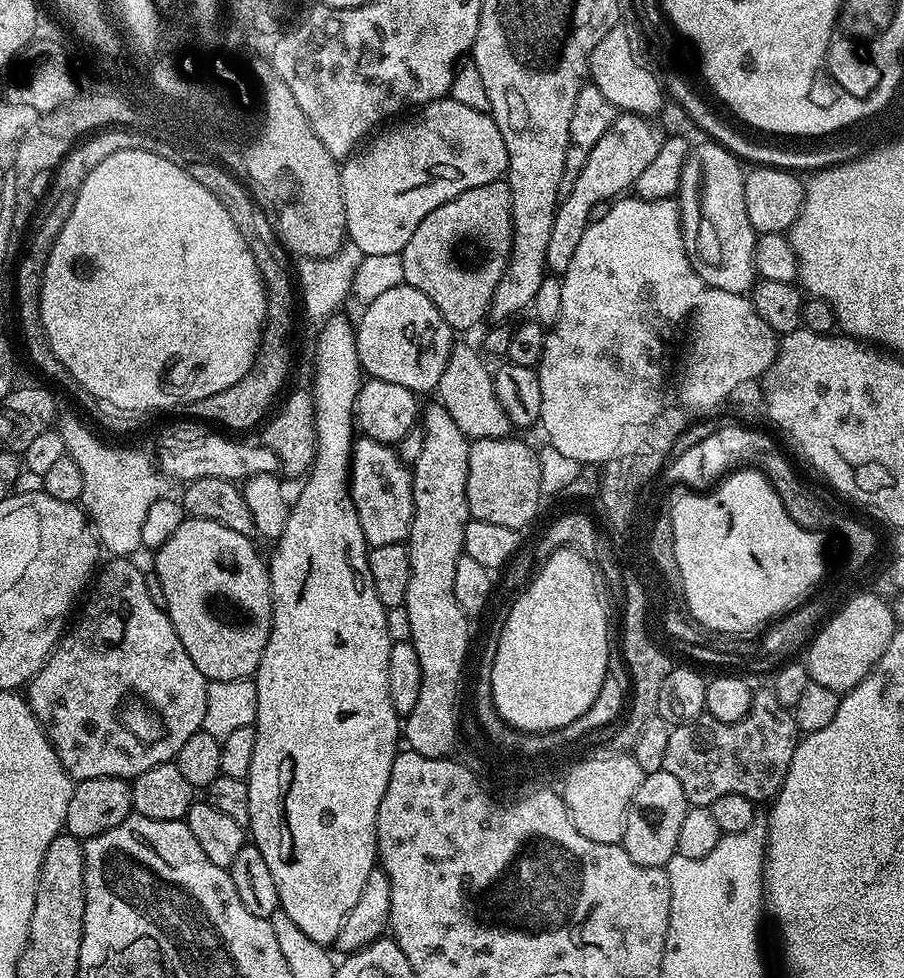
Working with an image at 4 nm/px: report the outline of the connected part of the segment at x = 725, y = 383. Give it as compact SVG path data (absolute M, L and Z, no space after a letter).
M708 288L693 307L687 328L688 353L680 372L680 400L696 412L723 405L740 383L760 380L776 357L777 332L762 320L742 292Z

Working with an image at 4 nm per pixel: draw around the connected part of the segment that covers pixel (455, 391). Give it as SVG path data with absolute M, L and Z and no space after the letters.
M453 343L446 370L442 370L442 378L435 390L438 403L447 410L450 418L454 418L454 422L458 422L458 430L472 440L509 435L513 427L510 418L506 418L506 410L502 410L502 402L498 402L498 394L494 394L493 369L488 369L489 361L477 352L468 344Z

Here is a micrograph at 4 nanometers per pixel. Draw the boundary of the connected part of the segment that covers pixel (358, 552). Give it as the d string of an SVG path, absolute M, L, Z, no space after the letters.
M335 314L319 325L320 333L316 336L316 377L312 380L310 391L312 401L316 404L314 410L314 426L316 427L316 453L314 454L314 462L312 467L306 473L304 485L300 488L296 500L289 507L288 517L286 518L286 530L282 530L282 534L274 541L276 548L272 552L272 560L267 561L268 576L272 579L272 629L268 635L266 642L266 650L260 659L260 665L257 666L254 673L254 681L257 690L257 714L254 727L256 730L256 741L254 742L254 759L250 761L250 774L248 775L248 789L250 790L250 822L247 827L250 829L251 843L255 844L258 850L262 850L262 858L266 858L266 867L270 869L270 875L274 877L274 886L278 886L278 898L280 899L279 909L285 911L288 917L298 925L298 930L302 930L302 934L306 934L306 938L310 938L321 946L335 945L338 934L342 930L342 922L346 922L346 918L350 914L350 910L354 910L354 902L358 902L358 894L362 894L362 886L366 886L366 878L370 878L370 870L377 867L378 857L376 854L376 823L378 822L378 806L382 806L382 794L386 794L386 782L390 782L390 770L394 766L394 758L398 751L398 745L402 740L402 720L396 715L394 706L390 702L390 678L388 671L390 670L390 650L393 646L393 640L386 630L386 609L382 606L382 602L378 602L378 594L374 590L374 578L370 578L370 562L368 561L369 546L366 538L362 534L362 522L358 522L358 510L352 501L352 489L350 487L350 473L352 471L352 446L354 437L357 435L358 428L354 423L354 413L356 410L356 399L360 393L362 383L362 369L360 359L358 358L358 346L356 345L356 330L353 321L348 321L343 314Z

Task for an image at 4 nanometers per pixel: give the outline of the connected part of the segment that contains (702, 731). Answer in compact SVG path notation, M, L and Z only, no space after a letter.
M756 690L752 693L752 705L746 718L738 722L718 722L705 714L689 724L675 725L668 733L663 771L678 778L678 783L682 785L682 794L686 794L689 805L694 808L707 808L717 798L722 798L722 794L742 794L742 798L750 798L754 802L768 802L780 791L790 770L790 758L794 758L797 743L795 715L778 702L771 690Z

